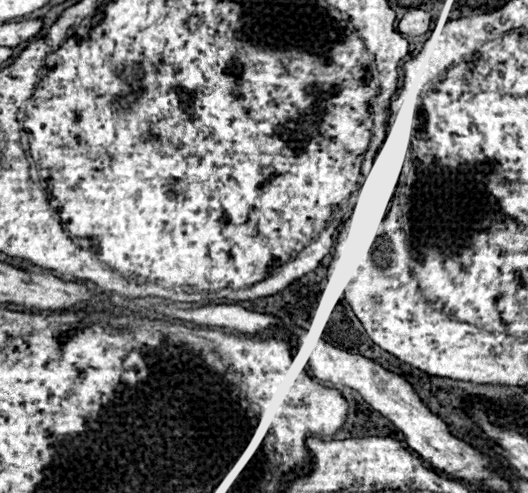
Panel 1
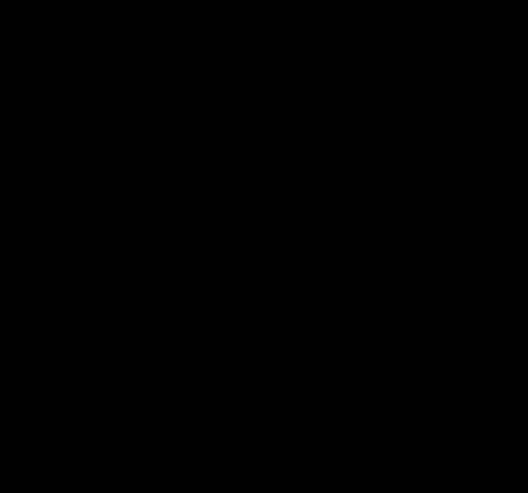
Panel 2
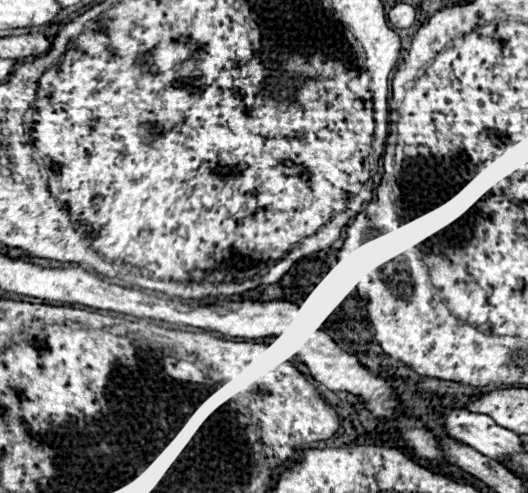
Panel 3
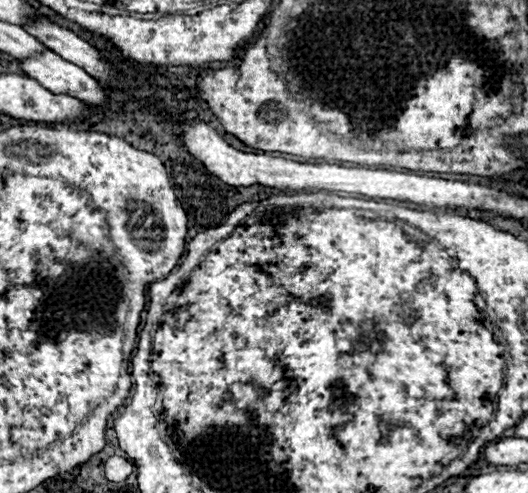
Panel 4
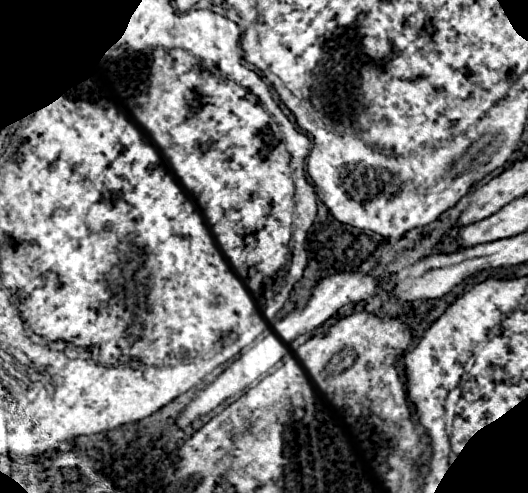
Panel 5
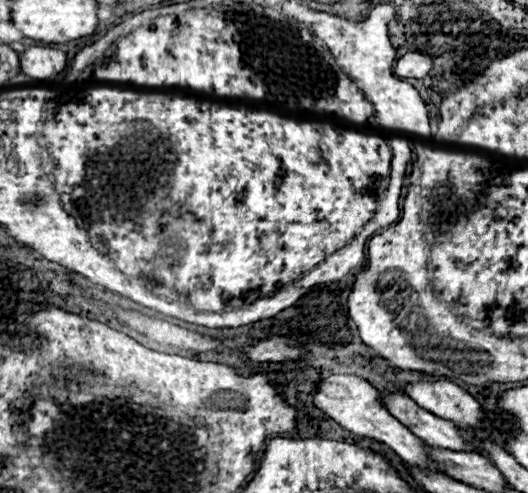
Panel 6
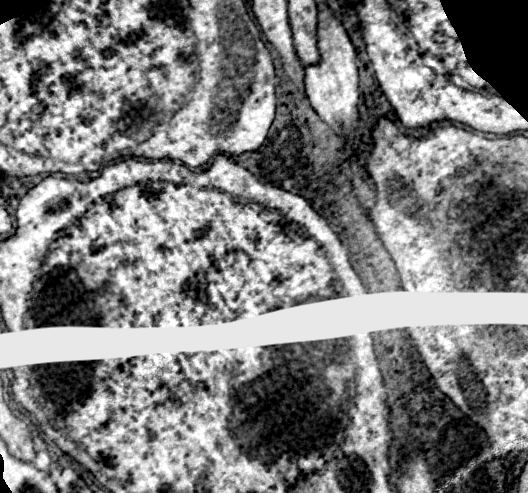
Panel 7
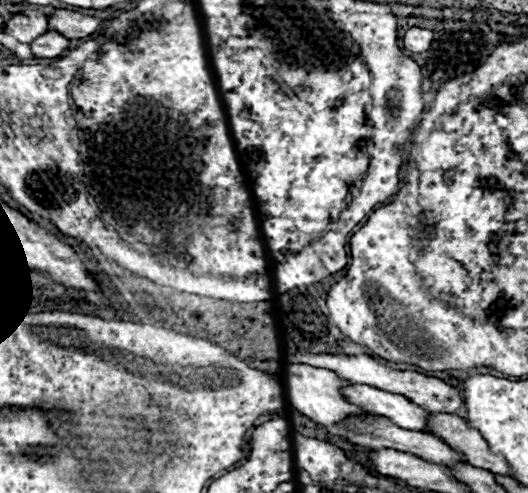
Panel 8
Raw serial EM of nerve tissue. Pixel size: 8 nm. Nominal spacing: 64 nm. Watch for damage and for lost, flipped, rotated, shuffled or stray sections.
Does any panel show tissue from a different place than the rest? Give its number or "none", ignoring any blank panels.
none

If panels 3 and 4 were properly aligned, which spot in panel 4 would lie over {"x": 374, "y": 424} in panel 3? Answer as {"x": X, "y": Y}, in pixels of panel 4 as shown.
{"x": 157, "y": 85}

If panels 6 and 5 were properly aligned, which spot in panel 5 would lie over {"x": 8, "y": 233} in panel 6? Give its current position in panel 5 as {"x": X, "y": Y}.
{"x": 97, "y": 427}

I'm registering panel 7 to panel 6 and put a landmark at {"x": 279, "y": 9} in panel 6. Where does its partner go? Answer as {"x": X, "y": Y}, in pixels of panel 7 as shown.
{"x": 27, "y": 390}

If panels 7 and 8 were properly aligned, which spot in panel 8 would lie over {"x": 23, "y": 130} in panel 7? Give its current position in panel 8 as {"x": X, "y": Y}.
{"x": 479, "y": 117}

